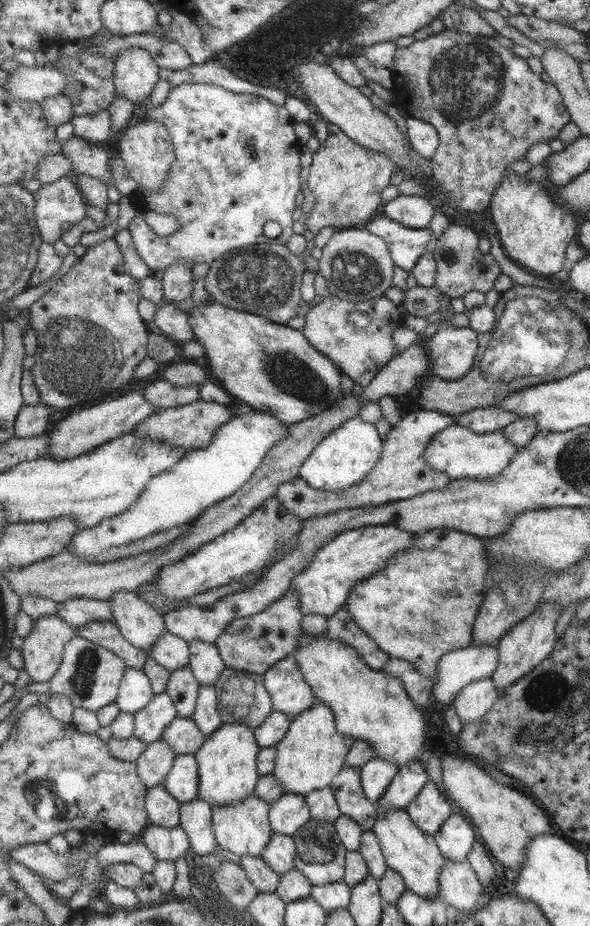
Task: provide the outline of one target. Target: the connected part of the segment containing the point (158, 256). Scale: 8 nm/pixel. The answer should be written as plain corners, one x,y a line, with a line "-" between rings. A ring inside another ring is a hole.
180,84
171,87
165,102
155,109
148,109
148,119
166,124
172,136
176,154
163,188
148,191
137,187
131,196
137,214
130,220
128,229
141,258
153,271
165,272
165,268
183,260
189,267
212,263
227,252
247,245
258,244
268,238
263,234
267,222
277,222
282,232
274,240
288,244
293,233
295,202
301,192
301,156
299,137
295,134
296,121
289,110
258,94
235,93
216,84
-
147,212
176,217
180,224
167,236
153,233
145,220

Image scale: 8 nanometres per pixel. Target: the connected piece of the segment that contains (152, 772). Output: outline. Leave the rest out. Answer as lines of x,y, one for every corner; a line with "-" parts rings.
163,739
149,744
147,751
138,759
138,774
147,783
147,788
164,784
174,768
178,755

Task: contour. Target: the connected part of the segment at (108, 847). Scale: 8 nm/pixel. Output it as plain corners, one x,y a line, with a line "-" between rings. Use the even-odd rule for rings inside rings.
137,840
130,843
109,841
98,852
101,872
107,872
107,866
111,864
135,864
145,873
153,873
158,860
153,851
143,842

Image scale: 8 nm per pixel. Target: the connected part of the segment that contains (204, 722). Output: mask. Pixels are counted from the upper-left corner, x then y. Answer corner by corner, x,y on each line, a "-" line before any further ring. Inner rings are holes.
203,685
200,687
198,705
191,717
199,726
205,736
211,736
222,728
222,714
218,709
218,690
215,685

